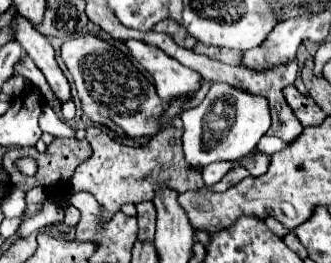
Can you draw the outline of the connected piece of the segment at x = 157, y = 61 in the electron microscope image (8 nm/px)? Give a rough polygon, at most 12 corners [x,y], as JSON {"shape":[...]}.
{"shape":[[127,39],[133,59],[151,73],[165,103],[193,97],[199,73],[157,47]]}

